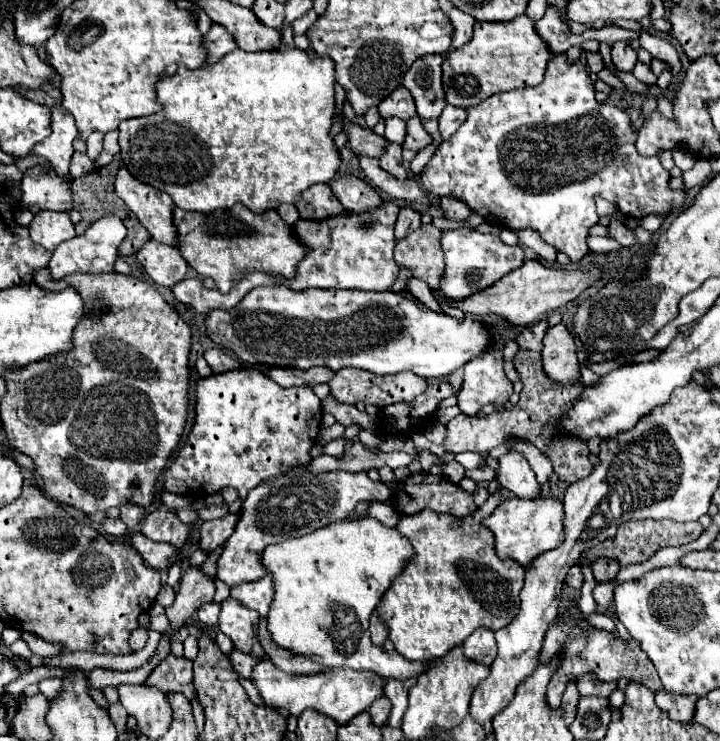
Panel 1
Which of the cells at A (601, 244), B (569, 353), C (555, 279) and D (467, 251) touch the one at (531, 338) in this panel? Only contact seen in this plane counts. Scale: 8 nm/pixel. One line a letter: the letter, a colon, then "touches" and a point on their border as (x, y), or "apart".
A: apart
B: touches (543, 338)
C: touches (532, 323)
D: apart

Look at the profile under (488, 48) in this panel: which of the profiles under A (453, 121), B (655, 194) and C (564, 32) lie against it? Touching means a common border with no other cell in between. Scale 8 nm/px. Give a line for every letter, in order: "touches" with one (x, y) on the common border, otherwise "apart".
A: touches (456, 106)
B: touches (518, 87)
C: touches (543, 40)

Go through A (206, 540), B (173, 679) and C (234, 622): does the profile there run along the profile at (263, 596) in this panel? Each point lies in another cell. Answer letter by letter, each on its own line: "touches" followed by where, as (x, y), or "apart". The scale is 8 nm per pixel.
A: apart
B: apart
C: touches (246, 606)

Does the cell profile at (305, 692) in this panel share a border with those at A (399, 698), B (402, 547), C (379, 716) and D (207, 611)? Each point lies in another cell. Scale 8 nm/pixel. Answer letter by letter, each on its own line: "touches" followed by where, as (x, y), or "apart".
A: touches (384, 687)
B: touches (357, 669)
C: touches (373, 701)
D: apart

